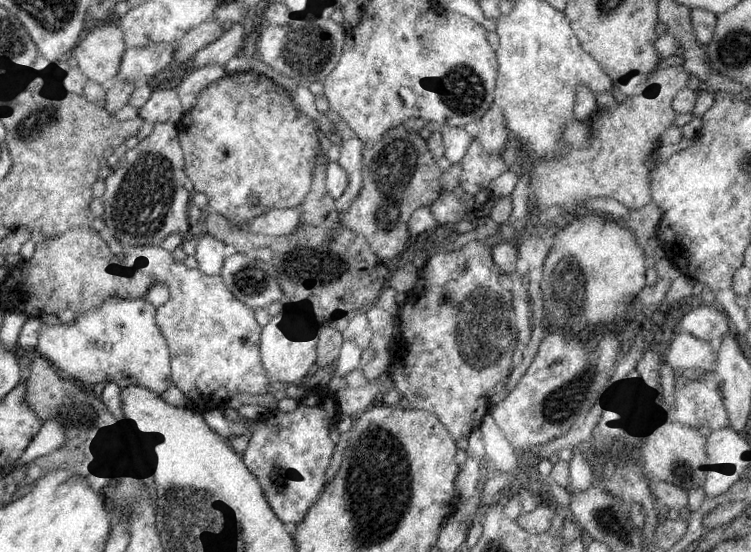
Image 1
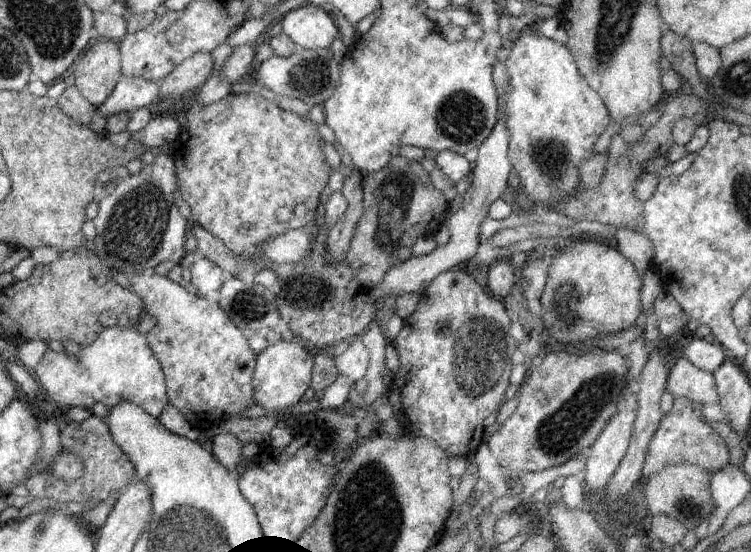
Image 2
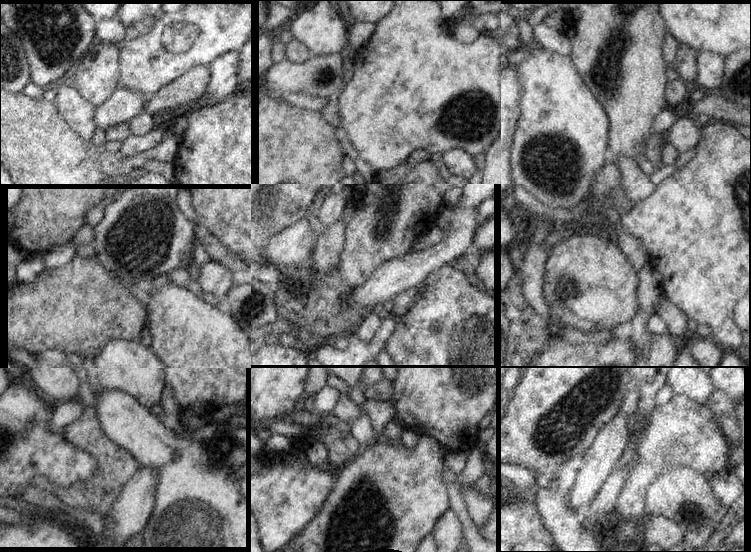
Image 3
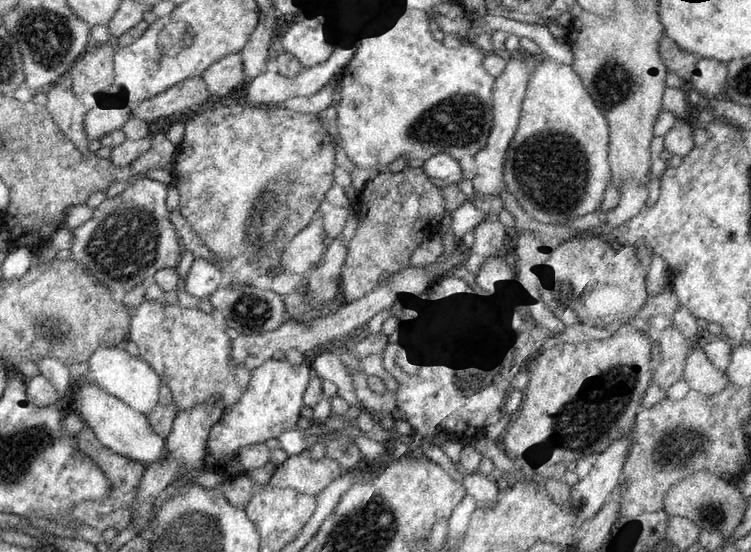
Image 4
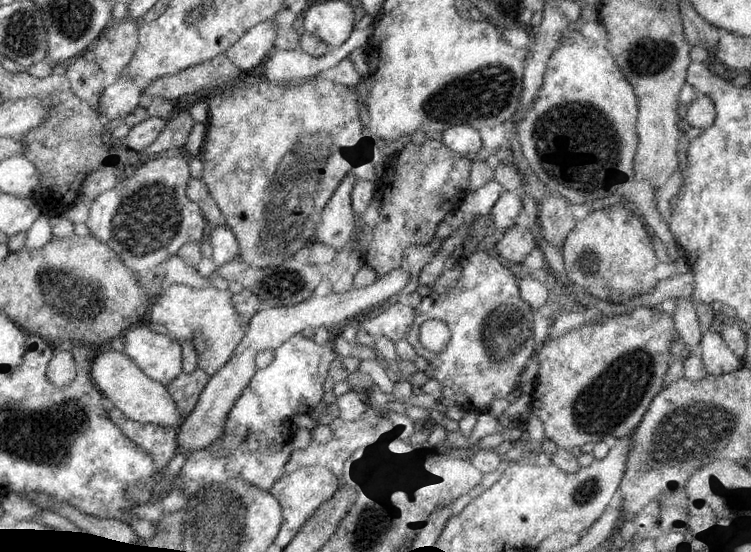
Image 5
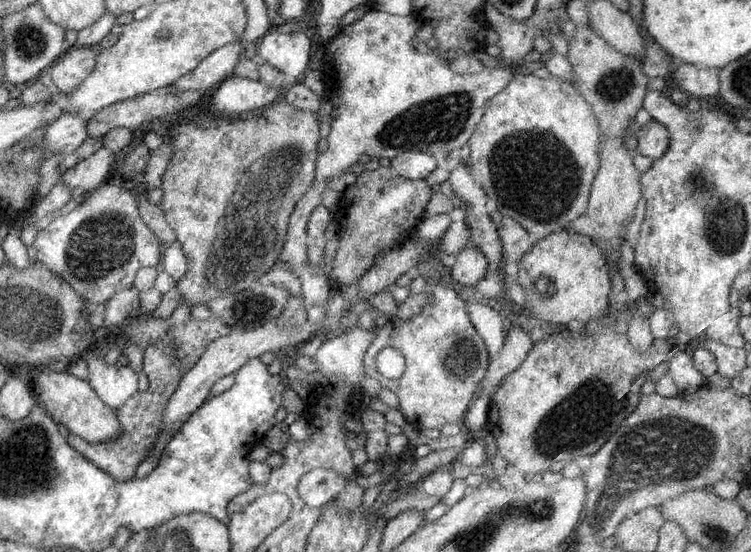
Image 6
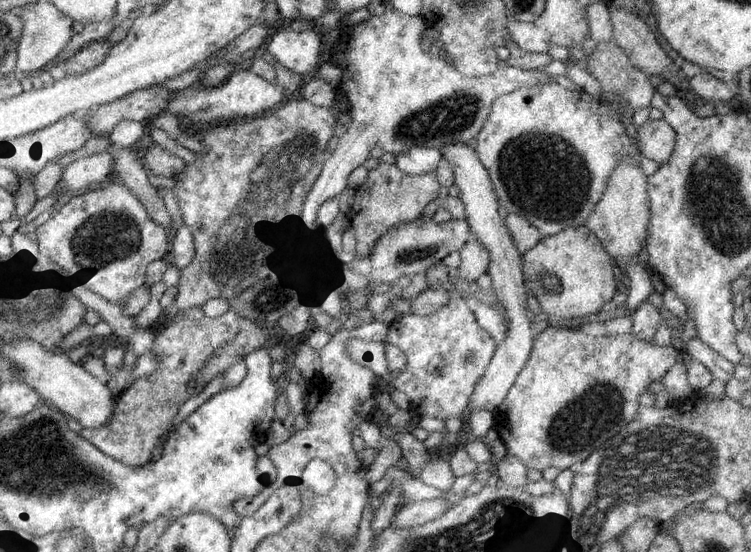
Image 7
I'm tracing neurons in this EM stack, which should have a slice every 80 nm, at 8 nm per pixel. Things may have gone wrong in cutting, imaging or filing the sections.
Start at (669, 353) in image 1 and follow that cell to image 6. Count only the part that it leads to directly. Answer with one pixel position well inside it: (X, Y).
(689, 380)

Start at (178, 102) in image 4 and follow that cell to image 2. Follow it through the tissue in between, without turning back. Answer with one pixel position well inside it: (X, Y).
(191, 74)

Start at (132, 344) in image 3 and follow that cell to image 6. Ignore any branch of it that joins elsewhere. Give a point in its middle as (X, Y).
(116, 385)

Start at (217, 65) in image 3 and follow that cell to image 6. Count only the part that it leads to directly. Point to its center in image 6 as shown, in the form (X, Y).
(220, 62)

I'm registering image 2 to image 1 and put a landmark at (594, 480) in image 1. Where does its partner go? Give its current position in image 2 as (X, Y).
(586, 509)

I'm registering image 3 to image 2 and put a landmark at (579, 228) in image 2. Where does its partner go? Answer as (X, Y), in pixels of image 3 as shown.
(576, 226)

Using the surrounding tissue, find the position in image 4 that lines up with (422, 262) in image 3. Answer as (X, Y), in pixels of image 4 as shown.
(423, 271)

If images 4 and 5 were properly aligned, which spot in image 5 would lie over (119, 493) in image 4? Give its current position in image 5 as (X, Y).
(144, 466)

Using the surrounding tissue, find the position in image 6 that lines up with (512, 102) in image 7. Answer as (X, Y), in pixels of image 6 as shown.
(502, 104)

